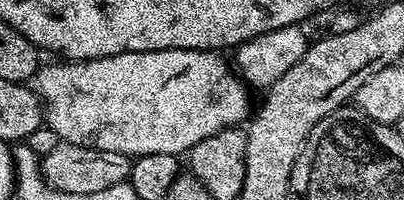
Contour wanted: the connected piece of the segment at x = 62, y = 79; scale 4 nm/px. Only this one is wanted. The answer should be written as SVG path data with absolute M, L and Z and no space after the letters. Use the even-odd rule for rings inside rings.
M158 50L157 52L127 52L126 54L114 54L103 56L97 60L78 60L75 62L56 62L60 64L45 63L36 72L34 77L34 91L44 106L44 119L47 127L58 134L61 142L74 146L86 146L98 150L114 150L114 154L126 154L130 158L145 156L146 154L170 154L180 156L186 154L202 138L210 138L212 134L218 134L223 128L234 128L241 123L240 119L248 112L248 92L243 80L234 71L233 65L223 60L223 55L216 52L199 52L198 50Z

